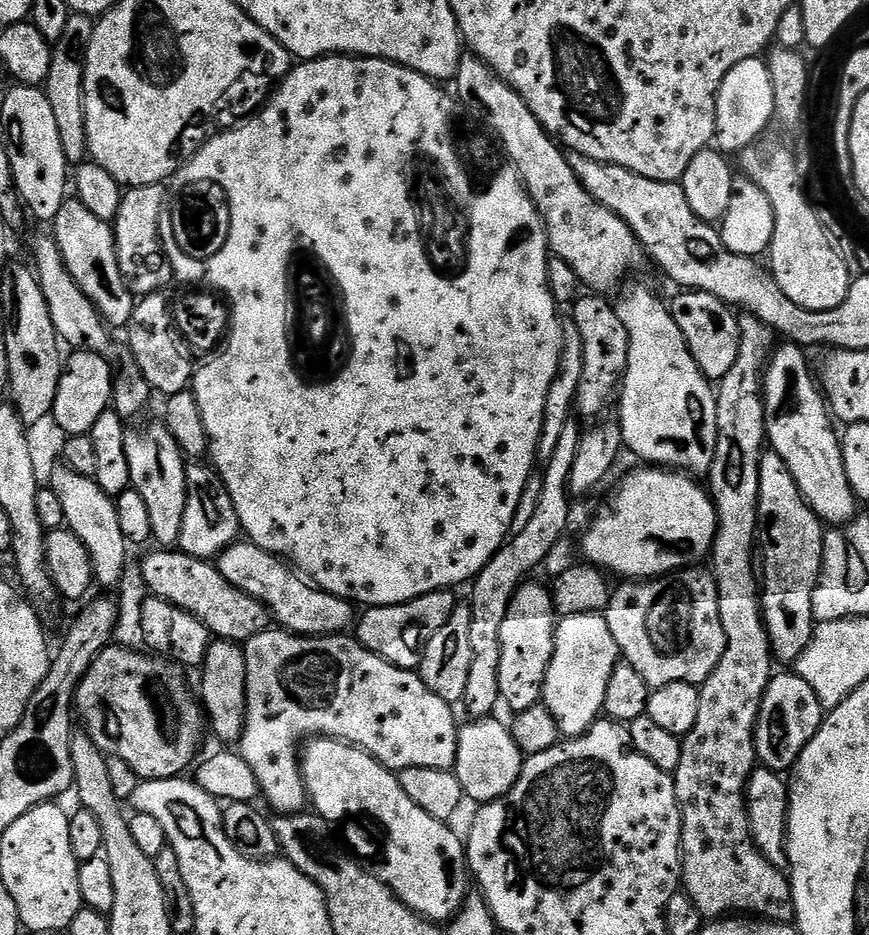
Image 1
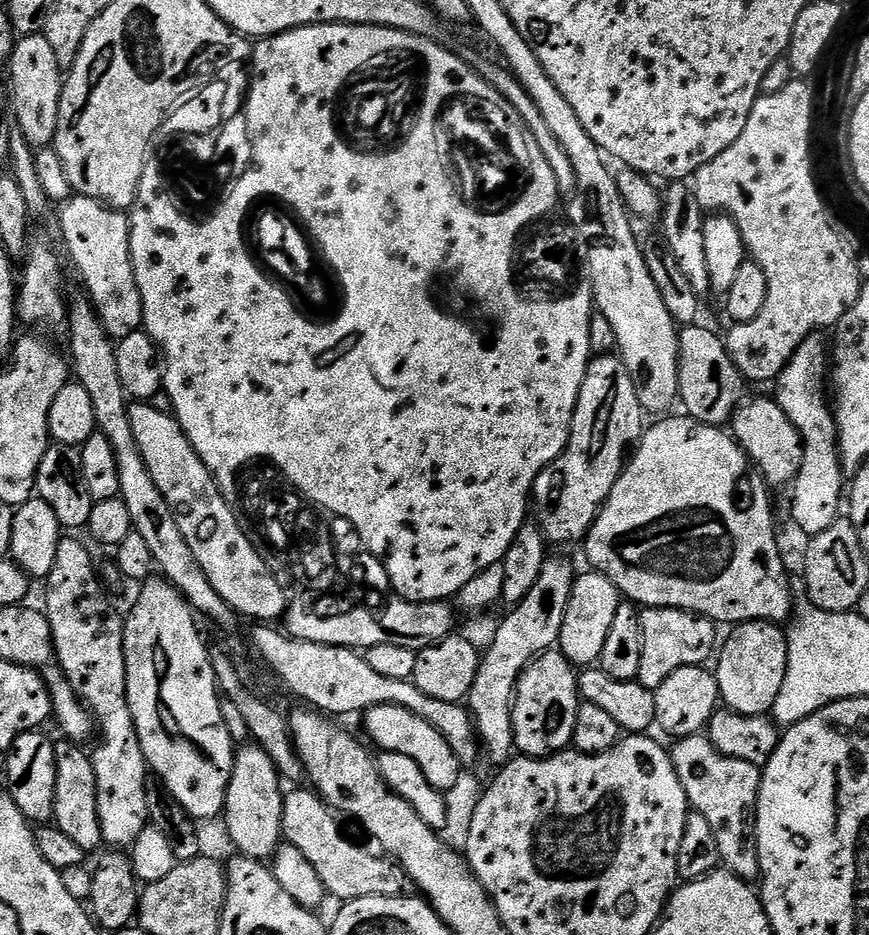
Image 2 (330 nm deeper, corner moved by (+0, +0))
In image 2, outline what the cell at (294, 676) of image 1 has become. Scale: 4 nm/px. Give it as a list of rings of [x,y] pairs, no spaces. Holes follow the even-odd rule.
[[[379,704],[363,713],[364,728],[368,736],[377,744],[380,752],[393,752],[394,754],[406,754],[406,758],[414,758],[418,770],[426,774],[426,782],[434,786],[439,792],[446,793],[458,781],[462,773],[462,765],[455,757],[453,750],[447,745],[446,738],[430,726],[418,714],[414,714],[404,705],[390,706]]]

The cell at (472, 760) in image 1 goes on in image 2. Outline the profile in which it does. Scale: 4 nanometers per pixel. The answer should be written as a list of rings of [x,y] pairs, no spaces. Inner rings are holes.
[[[256,626],[252,632],[252,644],[258,655],[264,659],[264,664],[297,696],[305,700],[305,705],[319,710],[332,718],[348,716],[351,712],[362,714],[379,704],[390,706],[404,705],[418,718],[430,722],[447,745],[453,750],[461,765],[468,766],[480,756],[480,746],[475,734],[475,724],[471,713],[461,703],[438,702],[438,698],[430,698],[418,690],[411,680],[386,678],[365,662],[359,651],[338,646],[315,644],[305,640],[295,640],[292,636],[280,632],[276,626]]]

